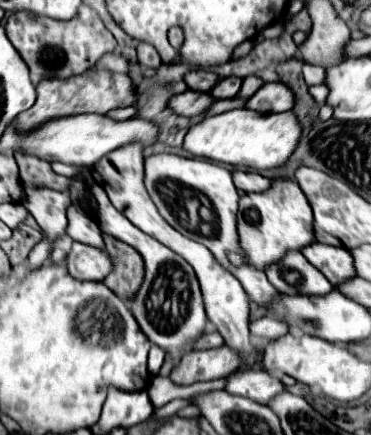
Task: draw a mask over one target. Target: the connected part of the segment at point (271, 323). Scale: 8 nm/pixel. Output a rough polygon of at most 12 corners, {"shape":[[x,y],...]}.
{"shape":[[274,316],[250,324],[250,332],[262,332],[266,342],[288,334],[288,324]]}

